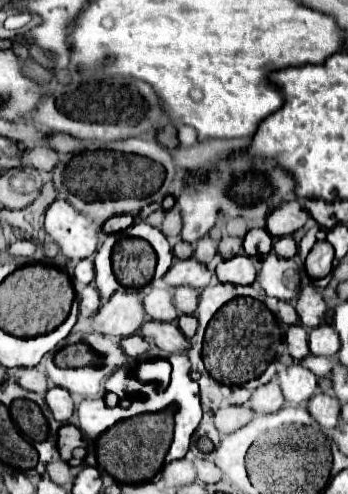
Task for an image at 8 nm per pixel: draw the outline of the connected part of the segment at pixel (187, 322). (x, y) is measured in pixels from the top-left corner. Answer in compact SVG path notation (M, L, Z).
M182 315L178 318L178 327L188 338L195 335L198 327L198 321L194 316Z

